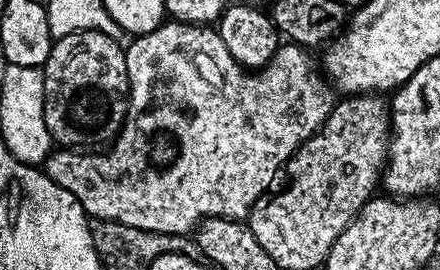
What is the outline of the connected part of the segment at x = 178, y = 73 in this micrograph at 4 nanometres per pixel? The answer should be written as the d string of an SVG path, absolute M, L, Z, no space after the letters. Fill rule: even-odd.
M164 21L157 29L144 35L136 35L130 42L131 44L126 44L125 47L129 81L127 119L113 142L102 153L88 153L83 149L55 149L45 160L47 176L57 185L61 185L61 189L69 189L69 193L75 195L75 199L83 206L88 216L96 219L112 219L127 227L156 231L162 235L187 235L194 232L203 220L213 217L246 220L250 216L251 206L267 192L269 184L282 171L283 165L299 150L300 145L318 133L319 127L327 120L327 114L337 102L332 88L317 70L316 60L314 63L307 56L310 54L297 43L284 42L275 50L273 57L264 67L250 71L237 61L233 61L229 49L225 49L225 41L221 41L218 30L211 25Z

